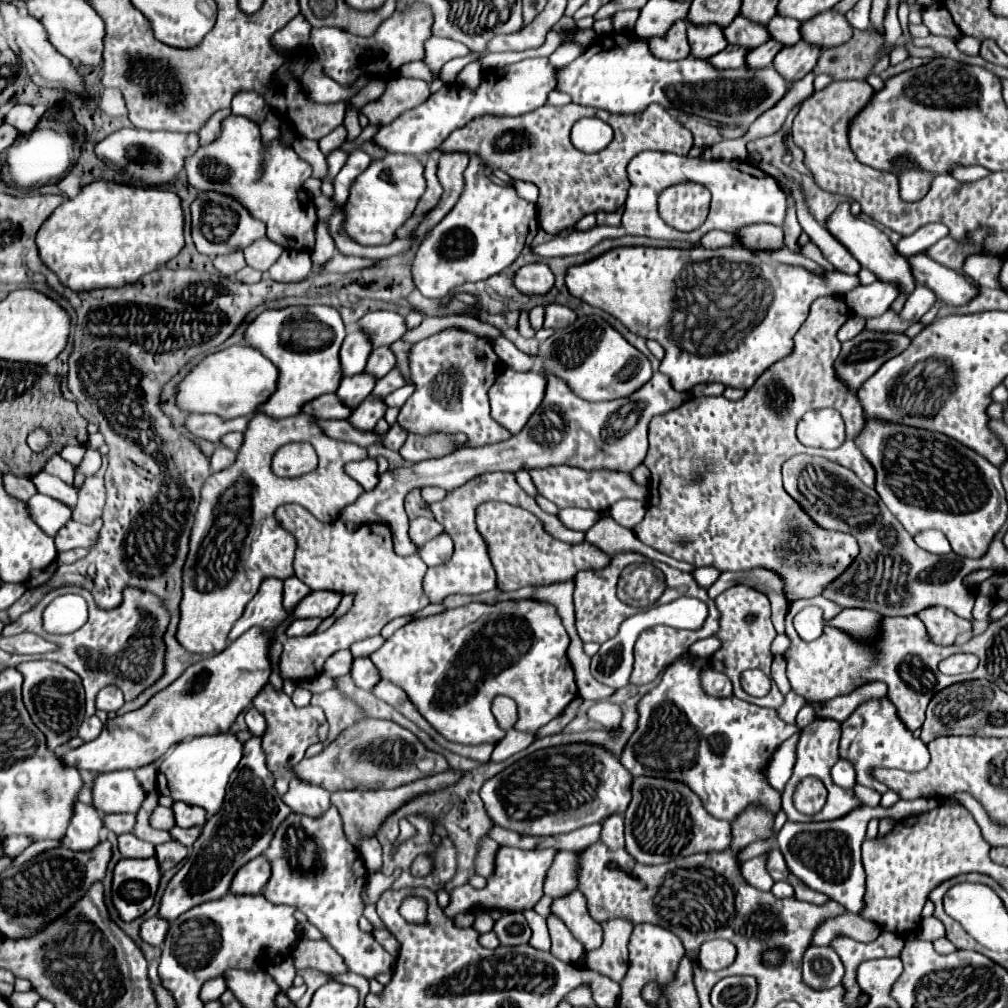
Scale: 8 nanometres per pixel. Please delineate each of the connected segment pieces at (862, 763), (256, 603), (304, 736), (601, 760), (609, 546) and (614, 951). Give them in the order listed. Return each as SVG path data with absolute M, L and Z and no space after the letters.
M885 697L877 701L867 701L861 707L857 707L853 715L841 723L841 729L843 733L841 733L839 755L853 761L855 771L857 771L857 783L871 787L879 793L885 793L887 785L879 783L873 777L873 769L897 767L897 769L913 773L913 771L923 771L929 763L927 745L901 723L901 719L895 713L895 707Z
M265 579L257 591L257 595L247 603L245 613L233 625L229 633L229 641L235 641L241 633L251 629L253 625L263 631L273 631L287 619L287 613L281 605L283 601L283 581L281 579Z
M269 683L253 699L253 705L255 705L255 709L259 709L263 713L263 717L267 719L267 725L269 725L269 729L265 733L267 737L263 737L263 751L267 755L267 765L275 777L289 779L291 767L297 765L297 761L301 761L305 757L305 751L315 743L327 741L329 725L327 725L325 713L321 707L301 707L301 709L295 707L291 697L287 697L285 693L273 691L273 687Z
M561 745L551 749L535 751L533 755L513 763L493 779L489 779L481 787L481 799L485 803L485 811L489 819L503 827L511 829L519 835L533 835L533 837L553 837L575 831L583 825L601 823L611 813L625 813L631 801L631 773L623 769L623 765L605 749L593 745Z
M607 512L602 513L599 521L585 533L585 541L599 547L607 555L617 553L617 551L635 551L635 553L643 553L645 557L655 559L655 561L665 563L665 559L667 559L667 555L643 545L631 529L615 523Z
M625 919L605 921L603 931L603 945L596 950L585 951L586 967L611 977L613 981L621 981L629 969L627 941L631 937L633 925Z

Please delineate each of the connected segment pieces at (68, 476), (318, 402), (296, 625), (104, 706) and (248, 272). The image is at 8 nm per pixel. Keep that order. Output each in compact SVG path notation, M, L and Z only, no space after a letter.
M54 455L46 463L44 470L47 472L52 472L53 475L65 481L67 484L73 484L73 475L75 475L75 467L65 461L61 455Z
M323 395L307 403L303 407L303 413L311 413L319 419L347 419L353 413L353 409L345 405L337 395Z
M293 619L289 627L285 629L287 637L297 637L297 635L311 635L319 627L321 619Z
M113 685L101 689L97 695L97 709L105 713L117 713L123 707L123 703L123 693Z
M245 267L245 269L241 269L241 271L237 273L237 279L239 279L241 283L257 283L257 281L263 279L263 273L257 271L257 269L253 269L253 267Z

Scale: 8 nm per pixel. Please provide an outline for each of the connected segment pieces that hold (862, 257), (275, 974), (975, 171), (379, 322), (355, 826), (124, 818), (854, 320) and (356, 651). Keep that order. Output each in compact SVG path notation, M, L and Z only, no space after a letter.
M849 201L839 203L835 213L831 213L831 221L827 221L825 227L835 239L839 239L839 243L843 243L853 253L853 257L861 263L861 267L871 269L879 281L895 281L903 293L911 293L915 289L911 267L907 265L907 259L895 251L893 243L879 227L875 227L873 223L867 223L859 217L853 217Z
M285 955L283 959L279 959L279 963L273 963L267 967L267 973L275 979L275 983L279 985L279 989L283 993L287 993L287 989L293 987L293 979L297 975L295 967L293 967L293 959L289 955Z
M955 167L955 169L952 169L951 175L959 183L975 183L975 181L987 177L989 171L983 169L983 167Z
M373 311L367 313L363 319L359 319L357 327L365 331L373 343L373 347L391 345L397 339L401 339L407 331L405 317L393 311Z
M445 771L445 773L439 773L439 775L431 775L427 779L419 779L419 781L413 781L409 785L403 785L403 787L397 787L397 789L389 789L389 791L335 791L331 793L331 801L333 805L339 809L339 815L343 819L343 825L345 825L345 833L347 833L347 839L351 845L359 847L359 839L363 835L375 835L375 831L379 829L379 825L385 821L385 817L389 813L393 813L395 809L399 809L405 801L413 799L415 795L421 795L425 791L437 791L437 789L443 789L443 787L449 787L453 785L457 779L461 777L461 771Z
M119 813L119 815L105 815L103 823L109 831L123 835L123 833L131 833L133 825L135 825L135 815L133 813Z
M851 315L851 317L843 323L843 327L837 331L837 337L839 337L839 341L849 341L849 339L853 339L857 333L861 333L863 329L865 329L863 317Z
M375 635L375 637L369 637L369 639L363 639L363 641L357 641L351 645L351 653L353 657L369 657L371 653L375 653L381 645L385 643L385 639L381 635Z

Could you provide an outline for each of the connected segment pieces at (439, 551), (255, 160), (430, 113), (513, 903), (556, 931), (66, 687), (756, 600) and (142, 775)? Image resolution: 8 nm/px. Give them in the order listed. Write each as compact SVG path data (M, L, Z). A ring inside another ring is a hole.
M441 533L439 537L425 543L423 549L419 549L421 559L429 567L437 567L437 565L447 563L451 559L451 553L453 553L453 541L451 541L451 537L447 533Z
M235 115L223 119L219 137L209 145L201 145L191 157L187 157L185 171L189 183L197 191L217 191L227 197L237 197L251 217L267 225L269 241L283 249L313 251L317 215L315 205L303 187L311 177L311 165L303 161L291 145L283 145L281 139L263 145L255 121Z
M541 57L541 59L525 59L519 63L507 65L505 69L489 71L489 75L483 77L477 91L469 91L463 85L449 83L441 91L433 93L425 103L399 115L393 123L383 125L375 133L373 143L385 149L387 153L407 153L407 155L417 155L417 157L427 155L439 149L439 145L455 129L461 129L475 117L481 117L485 113L523 115L523 113L543 107L547 103L547 95L557 89L555 73L557 69L549 63L549 59Z
M501 847L497 851L497 861L495 861L495 873L487 879L485 889L473 889L471 885L457 887L451 893L451 903L445 909L447 917L455 917L457 913L471 911L473 907L485 907L485 909L505 909L511 913L519 913L523 909L531 909L543 895L543 879L547 869L553 863L555 849L535 849L535 851L523 851L523 849L513 849L513 847Z
M551 915L547 917L547 927L551 935L551 953L559 955L561 961L576 963L584 953L584 947L573 937L567 925Z
M29 661L29 663L21 663L17 669L25 677L25 681L23 681L25 707L31 715L33 723L45 735L47 747L53 751L59 745L73 739L77 735L79 725L85 719L85 713L83 713L85 693L83 693L79 675L53 661Z
M735 585L727 591L723 591L717 599L717 609L721 611L721 629L717 633L717 637L721 639L721 649L713 655L713 667L721 673L725 673L731 683L733 683L733 695L737 699L743 699L747 703L755 703L759 707L771 707L771 709L777 709L781 703L783 703L783 695L779 693L779 689L773 685L771 691L757 699L757 697L751 697L747 695L743 689L741 689L741 683L739 683L739 677L745 669L761 669L765 675L769 675L769 667L771 667L771 661L773 661L773 655L769 651L771 647L771 641L775 639L775 629L773 629L773 623L771 623L771 607L769 607L769 599L751 589L751 587L745 587L745 585ZM753 615L753 621L747 621L747 617Z
M157 763L155 765L145 765L143 769L137 769L135 775L143 783L147 793L151 793L157 787L157 781L155 781L155 777L157 777Z

